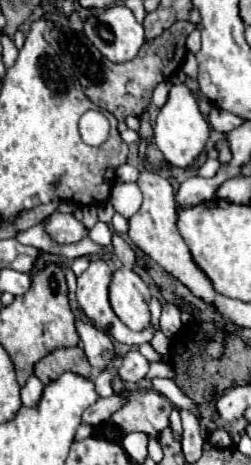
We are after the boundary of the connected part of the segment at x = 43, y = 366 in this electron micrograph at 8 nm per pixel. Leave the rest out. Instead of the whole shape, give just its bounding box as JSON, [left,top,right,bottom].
[34,346,92,386]

